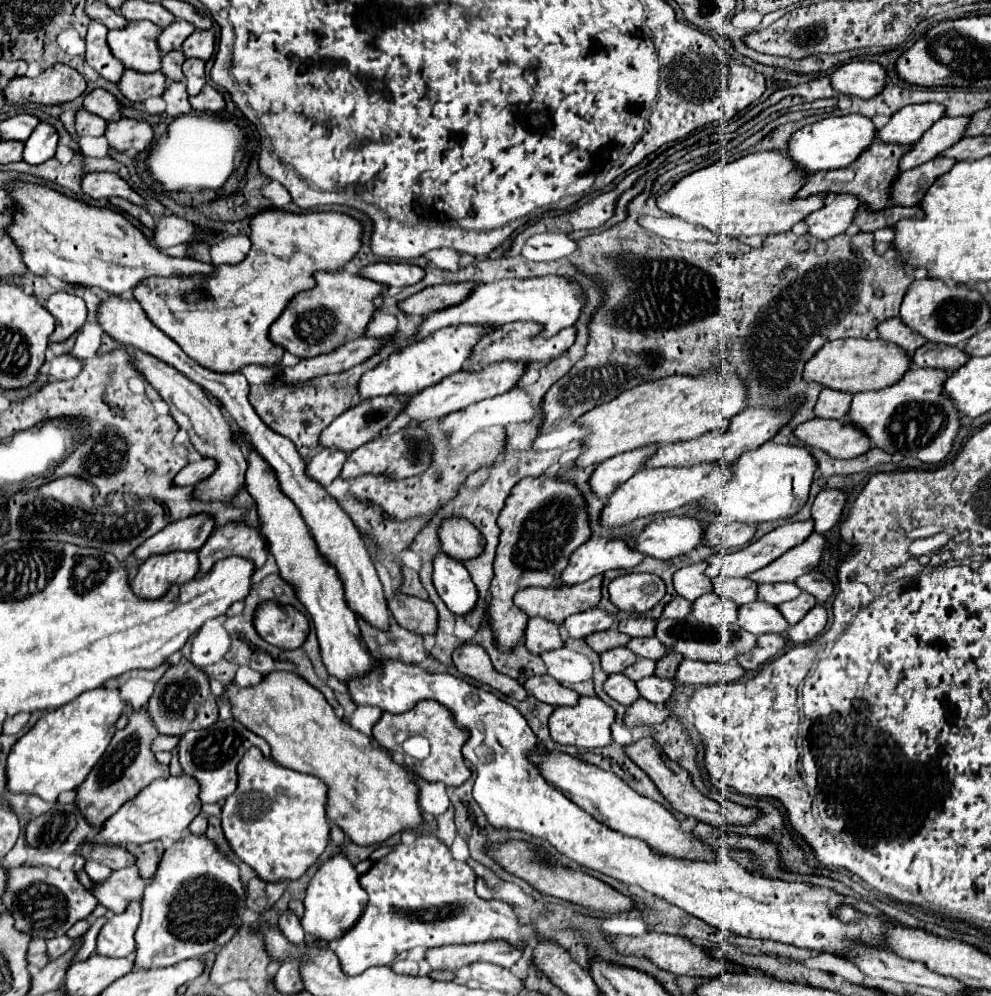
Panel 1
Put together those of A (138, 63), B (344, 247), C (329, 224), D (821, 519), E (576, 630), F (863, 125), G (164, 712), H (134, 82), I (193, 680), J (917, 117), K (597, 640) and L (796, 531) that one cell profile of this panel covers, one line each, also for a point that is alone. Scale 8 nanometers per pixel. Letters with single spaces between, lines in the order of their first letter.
A
B C
D
E
F
G I
H
J
K
L

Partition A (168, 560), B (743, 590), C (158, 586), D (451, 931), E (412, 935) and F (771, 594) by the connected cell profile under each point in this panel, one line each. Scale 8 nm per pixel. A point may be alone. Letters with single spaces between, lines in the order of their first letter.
A C
B
D E
F

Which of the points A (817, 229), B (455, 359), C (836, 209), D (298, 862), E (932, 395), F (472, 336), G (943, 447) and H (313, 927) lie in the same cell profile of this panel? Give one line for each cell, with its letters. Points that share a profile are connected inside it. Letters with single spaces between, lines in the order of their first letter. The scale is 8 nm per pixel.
A C
B F
D
E G
H

